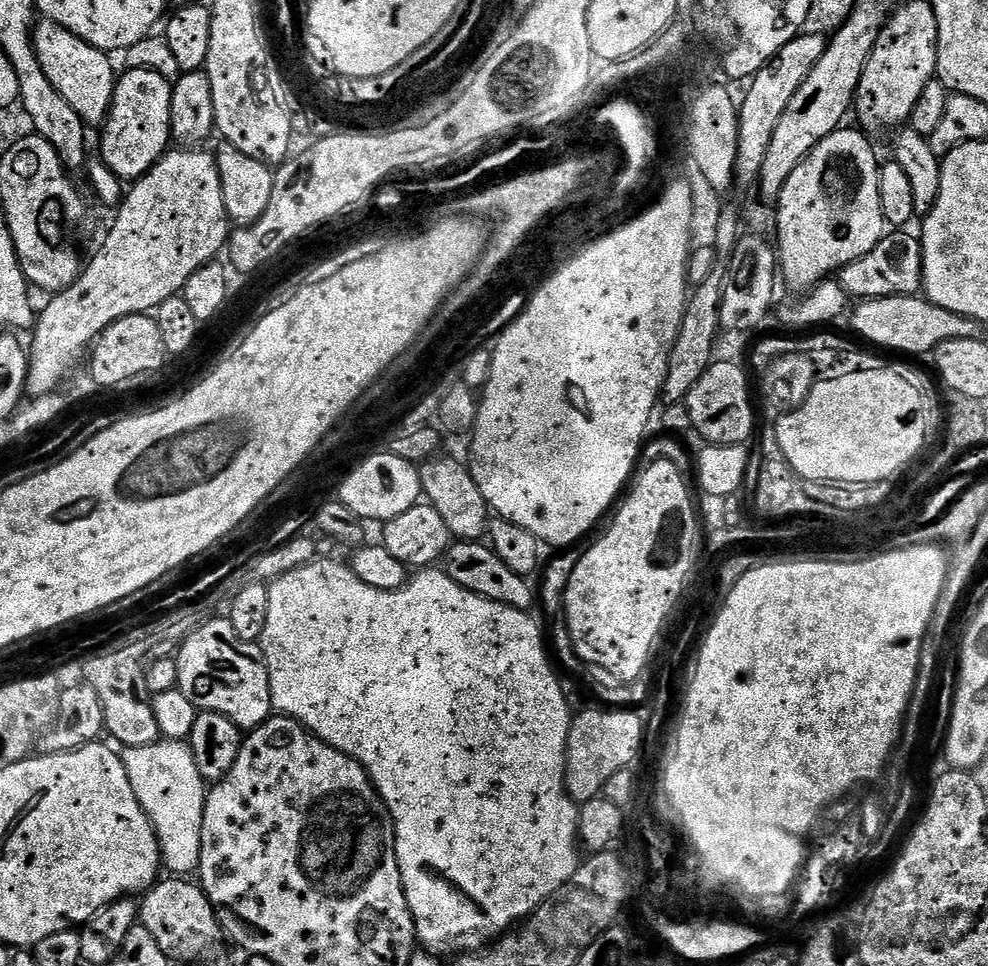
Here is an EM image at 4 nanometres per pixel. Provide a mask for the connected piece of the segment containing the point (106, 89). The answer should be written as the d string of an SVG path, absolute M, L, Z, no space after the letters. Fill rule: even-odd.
M41 19L37 23L36 29L32 32L32 41L38 54L38 62L42 62L42 70L46 74L46 78L50 78L54 90L58 90L58 94L62 94L62 98L66 98L66 102L70 102L70 106L74 106L74 110L78 110L85 125L103 125L108 118L108 111L112 108L112 95L118 79L118 72L112 69L113 57L109 53L90 46L90 42L82 42L82 38L78 38L78 34L70 34L70 30L58 26L52 20Z

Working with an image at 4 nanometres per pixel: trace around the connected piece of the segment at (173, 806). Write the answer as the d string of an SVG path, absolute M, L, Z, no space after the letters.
M156 740L150 746L124 748L122 752L130 786L146 814L160 843L160 858L173 877L195 873L202 854L202 814L206 781L198 774L198 762L191 743L183 740Z

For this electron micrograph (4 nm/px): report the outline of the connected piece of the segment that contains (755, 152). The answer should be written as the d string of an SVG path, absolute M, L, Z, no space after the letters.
M801 34L795 36L766 67L758 70L756 75L751 77L748 93L738 104L740 113L740 133L738 134L738 154L736 155L736 179L737 185L748 188L757 183L760 179L762 162L766 162L766 150L770 150L770 142L774 138L774 130L778 130L778 122L782 114L786 114L786 106L790 106L790 98L798 94L802 82L814 70L818 58L822 58L826 47L825 37L807 36Z

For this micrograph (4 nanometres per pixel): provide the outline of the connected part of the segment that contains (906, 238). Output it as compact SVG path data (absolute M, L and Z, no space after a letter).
M892 230L885 234L862 258L840 269L838 279L849 297L857 301L882 299L887 296L915 296L924 286L924 255L919 239L908 230Z

